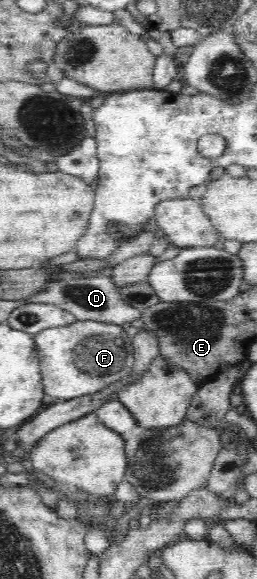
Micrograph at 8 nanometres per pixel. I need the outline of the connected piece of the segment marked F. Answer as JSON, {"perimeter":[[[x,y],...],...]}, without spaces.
{"perimeter":[[[75,320],[67,326],[55,326],[41,330],[33,335],[40,360],[42,385],[46,396],[53,396],[57,400],[69,400],[75,396],[98,393],[102,388],[120,381],[126,377],[134,365],[134,348],[132,338],[125,333],[121,325],[93,320]]]}

